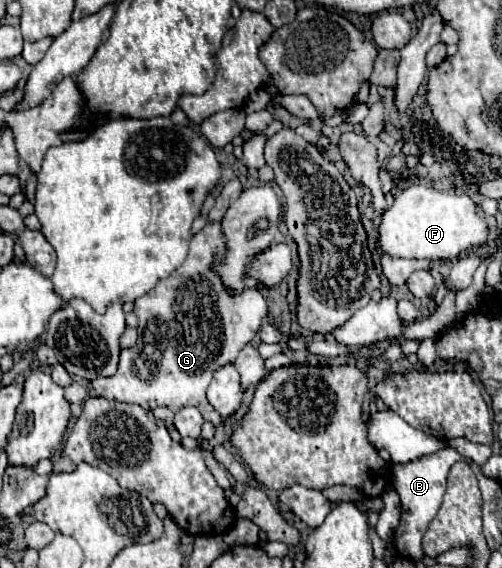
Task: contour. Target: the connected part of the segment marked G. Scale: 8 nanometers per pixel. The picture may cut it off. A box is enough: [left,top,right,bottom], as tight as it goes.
[92,223,266,427]

